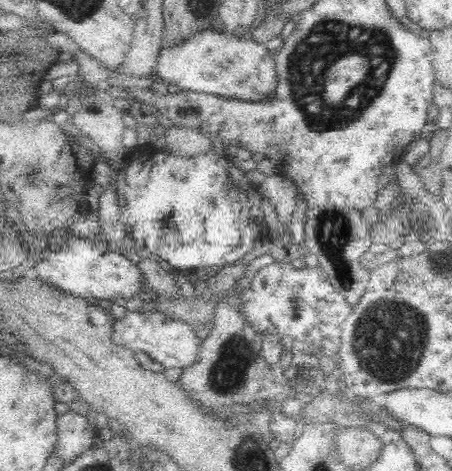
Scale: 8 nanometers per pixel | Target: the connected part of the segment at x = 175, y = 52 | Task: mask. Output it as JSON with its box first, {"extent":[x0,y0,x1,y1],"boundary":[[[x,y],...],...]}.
{"extent":[154,25,277,101],"boundary":[[[218,25],[195,31],[179,43],[162,47],[154,75],[159,75],[166,83],[175,84],[180,91],[247,101],[269,97],[274,93],[277,83],[273,56],[267,51],[266,44],[256,42],[249,35],[226,31]]]}

